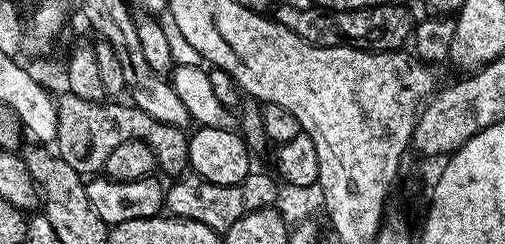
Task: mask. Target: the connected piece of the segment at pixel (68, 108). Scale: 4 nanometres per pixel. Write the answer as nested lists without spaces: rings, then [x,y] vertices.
[[[69,91],[62,93],[57,100],[57,134],[54,147],[61,158],[73,166],[84,178],[94,177],[103,172],[105,158],[121,146],[121,142],[140,140],[153,150],[158,171],[168,172],[171,178],[182,177],[188,171],[187,141],[188,133],[176,125],[167,125],[145,114],[130,102],[85,102],[77,94]]]

